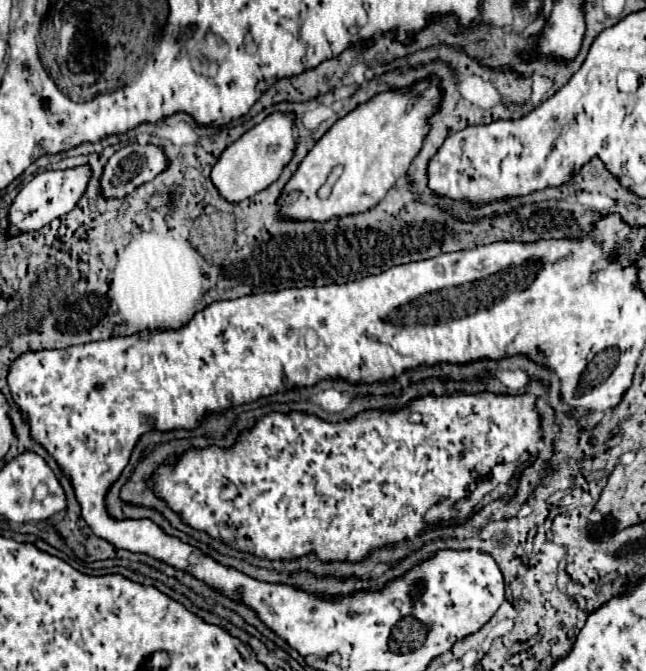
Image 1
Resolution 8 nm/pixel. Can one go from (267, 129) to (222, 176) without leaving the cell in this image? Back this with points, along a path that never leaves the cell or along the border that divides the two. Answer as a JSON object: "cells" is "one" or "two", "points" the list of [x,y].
{"cells":"one","points":[[240,149]]}

